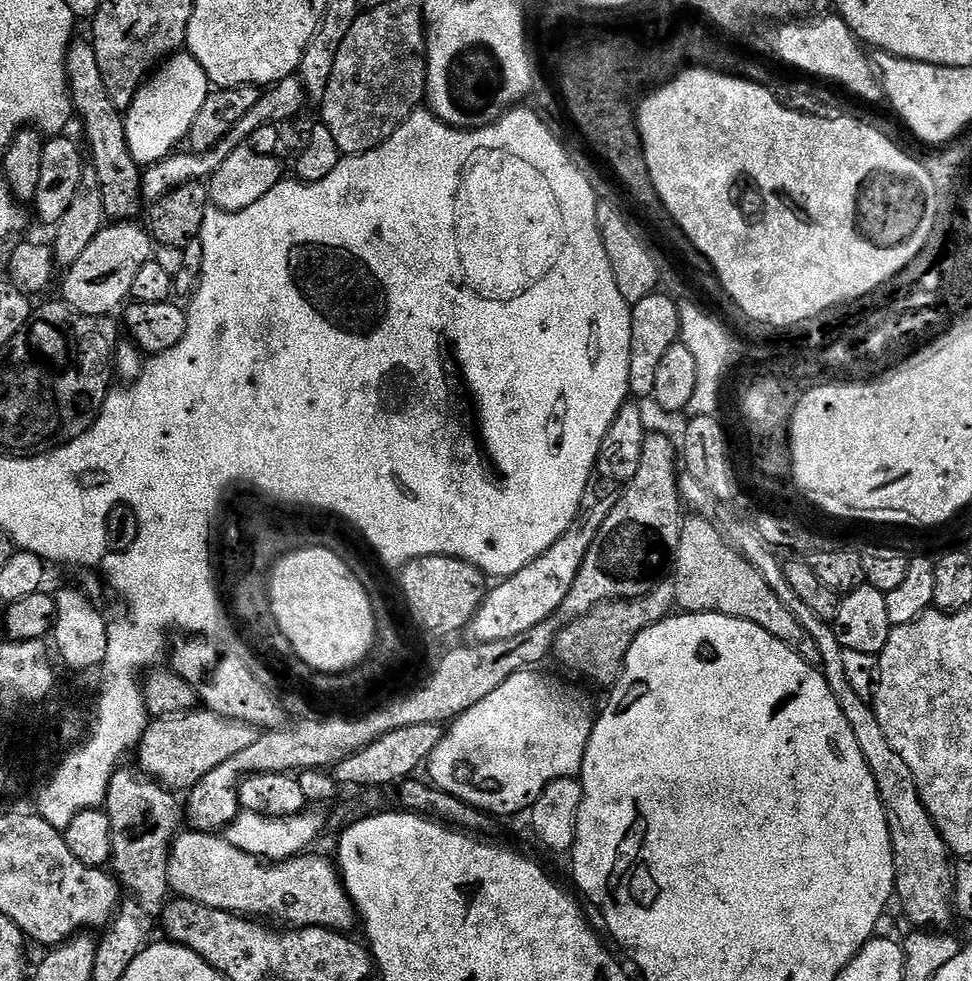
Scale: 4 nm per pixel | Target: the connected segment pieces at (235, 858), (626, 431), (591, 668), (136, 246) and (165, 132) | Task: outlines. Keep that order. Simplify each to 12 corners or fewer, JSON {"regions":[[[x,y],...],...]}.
{"regions":[[[211,832],[172,841],[181,900],[288,926],[357,927],[337,865],[265,862]],[[624,403],[550,550],[489,587],[466,629],[503,642],[559,613],[638,474],[643,410]],[[671,582],[611,600],[556,634],[554,660],[611,689],[638,634],[670,615]],[[112,222],[63,273],[63,303],[112,316],[154,256],[149,229]],[[187,50],[136,91],[137,164],[173,155],[206,102]]]}

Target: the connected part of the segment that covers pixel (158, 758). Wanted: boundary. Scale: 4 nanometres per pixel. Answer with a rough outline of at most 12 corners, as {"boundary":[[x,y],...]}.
{"boundary":[[207,710],[156,718],[139,771],[191,790],[257,729]]}

